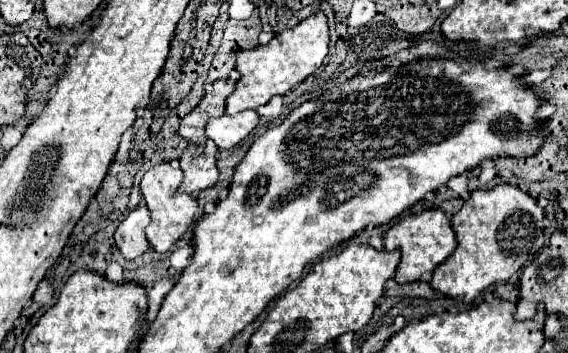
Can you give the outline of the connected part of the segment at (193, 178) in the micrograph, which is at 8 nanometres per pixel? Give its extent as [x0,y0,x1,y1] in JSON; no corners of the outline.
[179,143,219,195]

